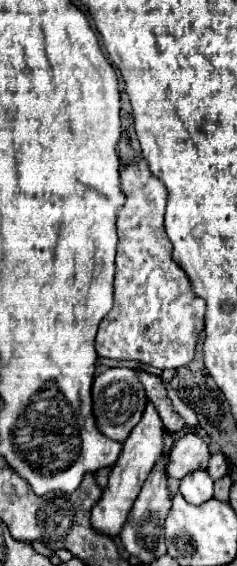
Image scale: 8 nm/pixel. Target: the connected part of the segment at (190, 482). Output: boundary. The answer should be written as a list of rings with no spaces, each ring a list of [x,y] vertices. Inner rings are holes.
[[[196,470],[180,482],[180,494],[184,496],[186,502],[198,506],[212,498],[212,494],[214,494],[212,484],[214,484],[214,480],[208,476],[206,470]]]

